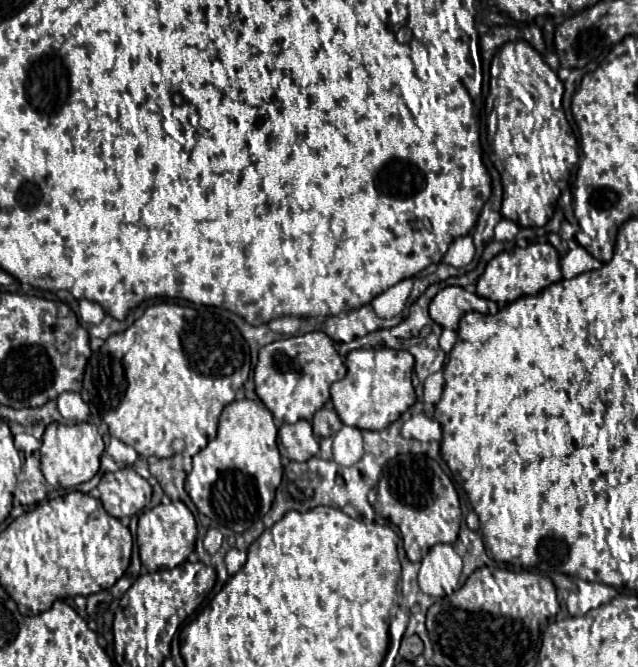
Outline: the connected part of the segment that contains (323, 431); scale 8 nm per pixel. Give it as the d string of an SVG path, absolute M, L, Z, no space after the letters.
M322 408L312 418L312 428L314 428L316 438L328 438L328 436L334 436L342 428L342 422L334 410Z

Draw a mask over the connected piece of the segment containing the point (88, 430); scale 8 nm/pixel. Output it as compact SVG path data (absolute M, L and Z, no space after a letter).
M52 422L42 436L42 448L40 448L42 474L46 482L54 488L74 488L82 482L88 482L98 472L102 452L104 452L104 442L94 424Z

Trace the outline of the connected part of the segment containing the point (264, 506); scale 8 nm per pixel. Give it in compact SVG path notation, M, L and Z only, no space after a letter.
M236 400L230 402L220 416L218 424L218 436L194 456L192 472L186 476L186 492L192 498L194 506L200 514L208 516L212 522L226 526L234 532L244 532L252 522L264 518L268 514L274 501L275 491L282 484L282 464L280 464L280 452L276 444L278 430L274 426L272 414L260 406L254 400Z

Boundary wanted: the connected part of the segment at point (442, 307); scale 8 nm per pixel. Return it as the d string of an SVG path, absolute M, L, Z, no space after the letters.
M446 286L434 296L430 304L432 320L438 322L442 328L452 328L452 330L458 330L458 320L472 310L488 314L488 300L460 286Z

